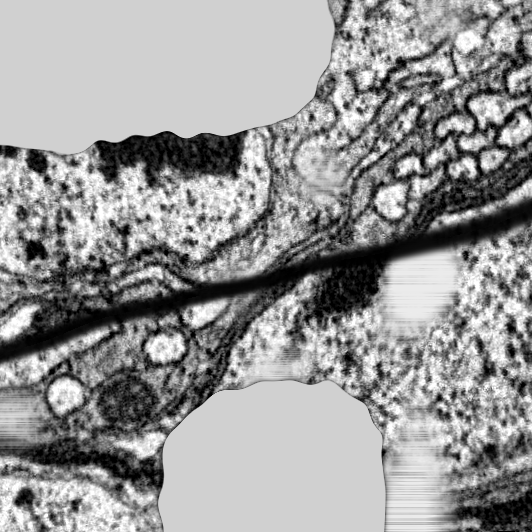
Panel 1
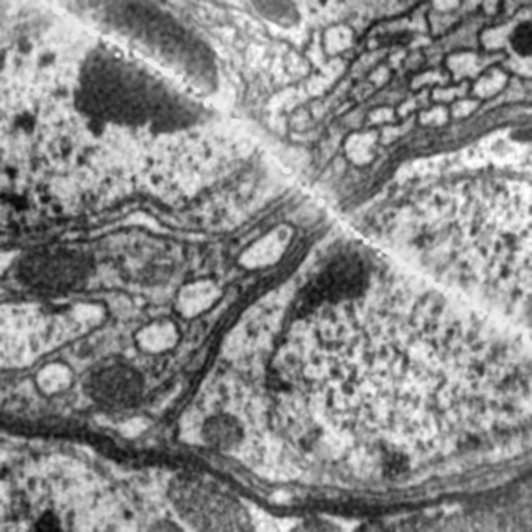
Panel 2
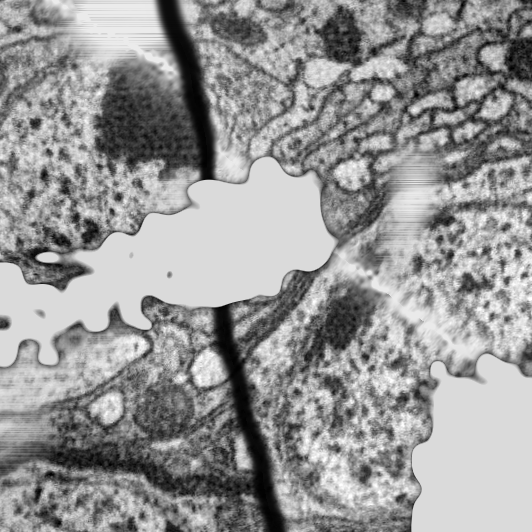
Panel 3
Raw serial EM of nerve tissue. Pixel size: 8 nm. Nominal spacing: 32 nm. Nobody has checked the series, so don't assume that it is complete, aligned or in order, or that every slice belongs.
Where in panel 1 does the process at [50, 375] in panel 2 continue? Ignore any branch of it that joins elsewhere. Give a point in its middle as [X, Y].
[65, 396]

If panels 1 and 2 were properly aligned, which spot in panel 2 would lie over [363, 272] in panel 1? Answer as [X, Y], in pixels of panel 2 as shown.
[357, 266]

